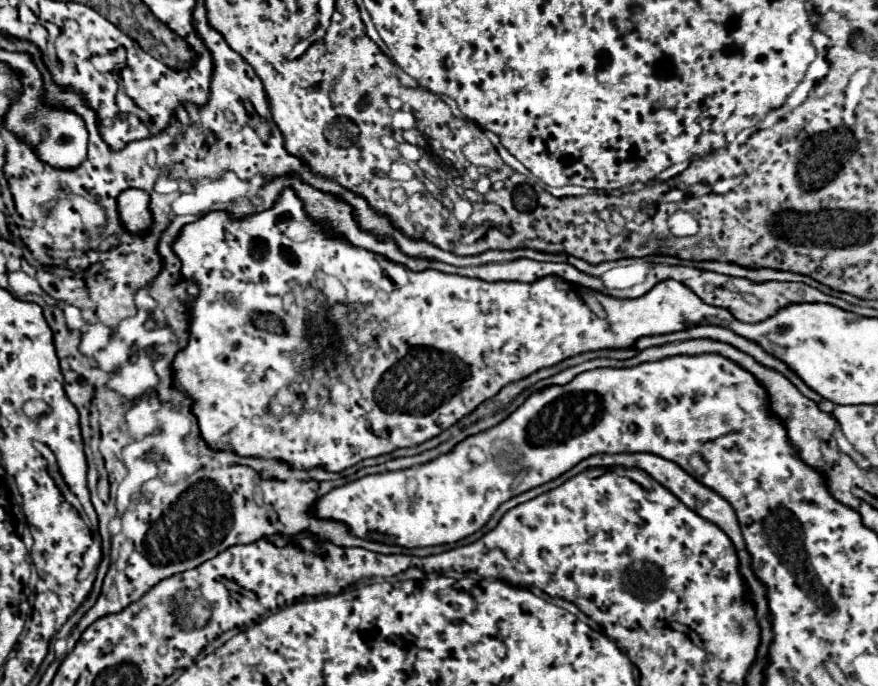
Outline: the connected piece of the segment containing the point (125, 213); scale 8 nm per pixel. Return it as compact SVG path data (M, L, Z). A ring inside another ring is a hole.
M124 190L118 196L118 212L124 228L132 234L144 234L152 226L150 214L150 196L144 190Z

